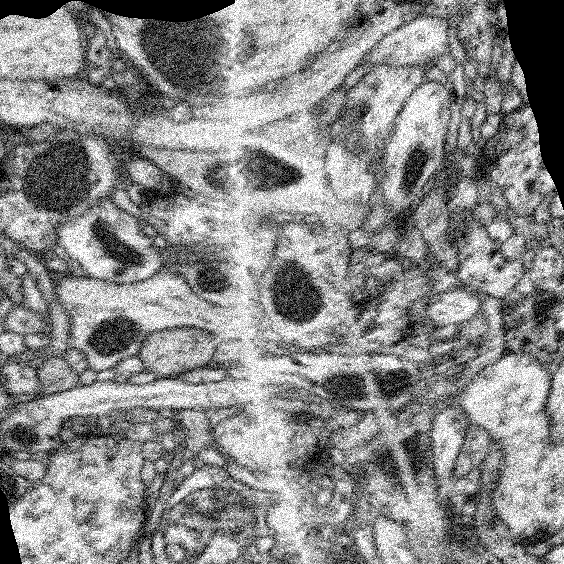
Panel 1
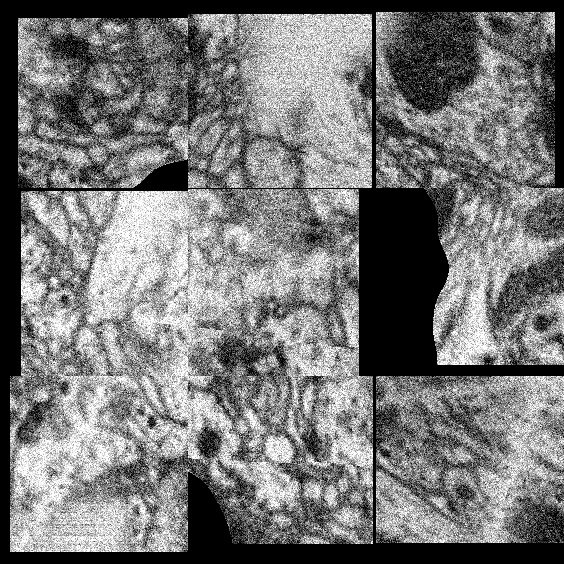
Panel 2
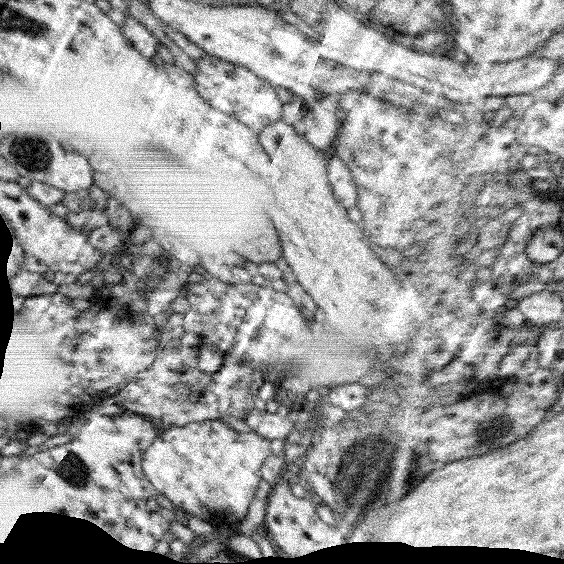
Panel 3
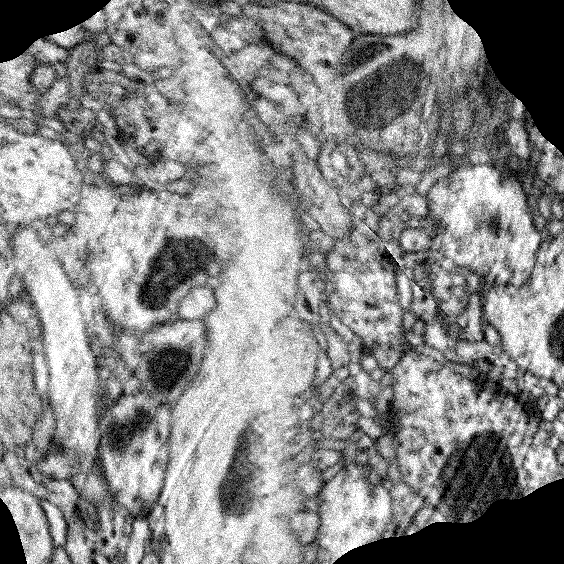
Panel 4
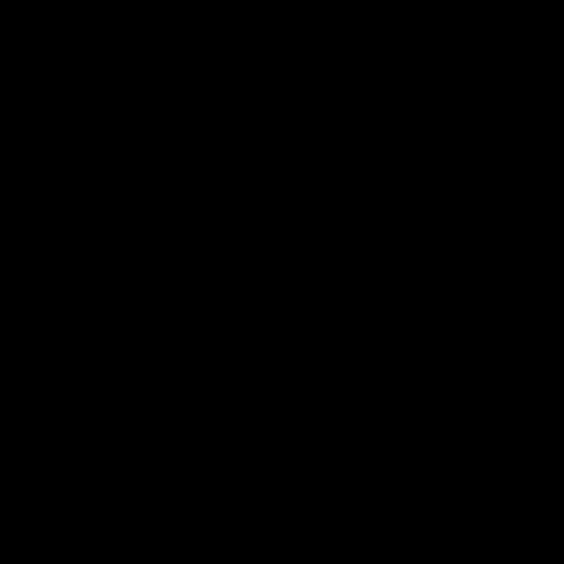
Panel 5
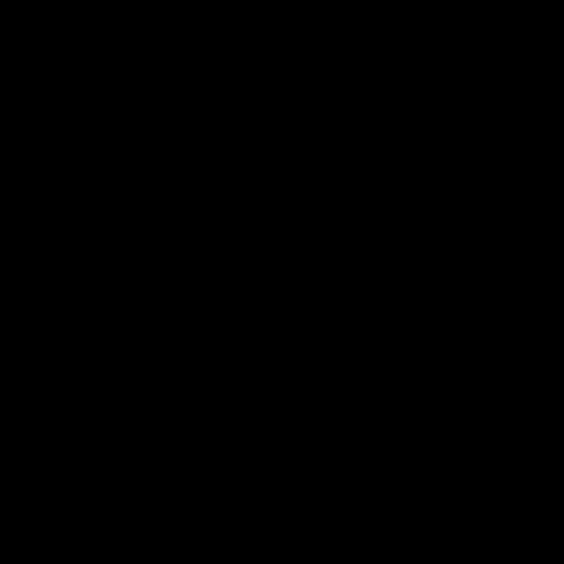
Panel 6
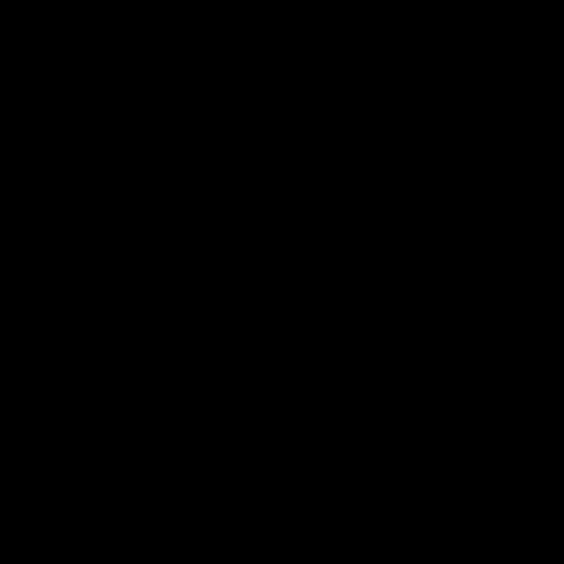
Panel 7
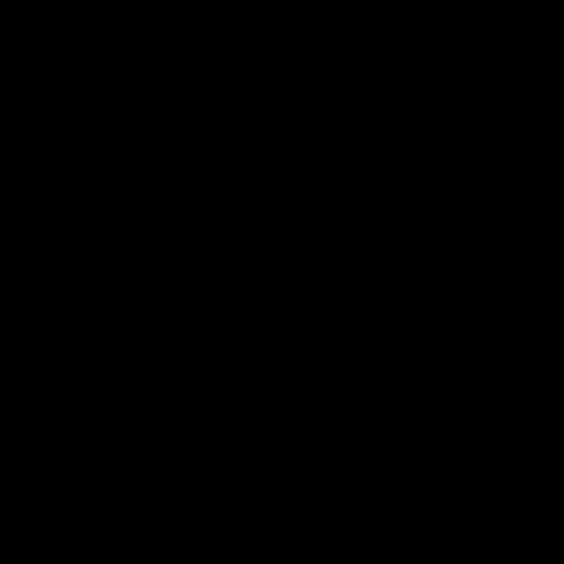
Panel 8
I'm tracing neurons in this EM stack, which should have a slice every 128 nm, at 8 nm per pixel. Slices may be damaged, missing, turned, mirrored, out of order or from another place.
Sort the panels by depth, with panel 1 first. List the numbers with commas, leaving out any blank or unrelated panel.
1, 2, 4, 3

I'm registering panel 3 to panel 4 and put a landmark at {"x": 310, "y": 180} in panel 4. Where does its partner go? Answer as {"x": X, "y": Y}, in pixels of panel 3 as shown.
{"x": 379, "y": 361}

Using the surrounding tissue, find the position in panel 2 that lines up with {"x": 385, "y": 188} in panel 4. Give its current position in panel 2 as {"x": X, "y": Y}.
{"x": 340, "y": 504}

